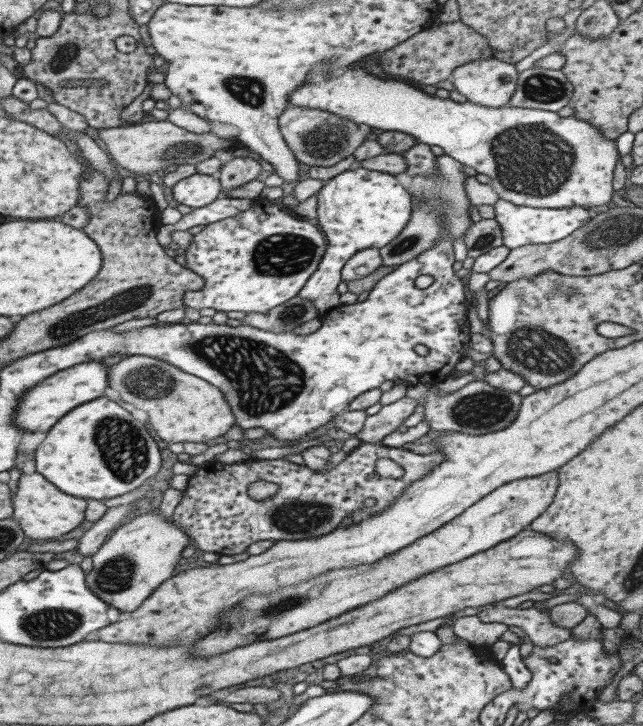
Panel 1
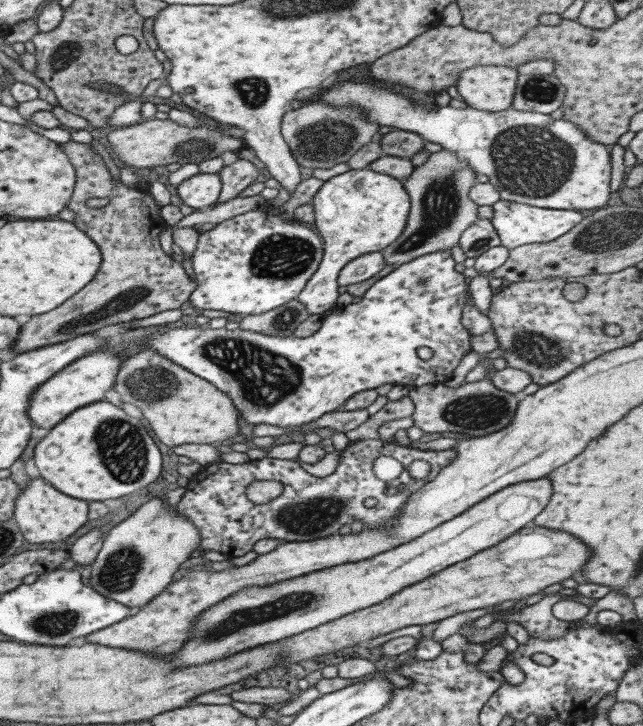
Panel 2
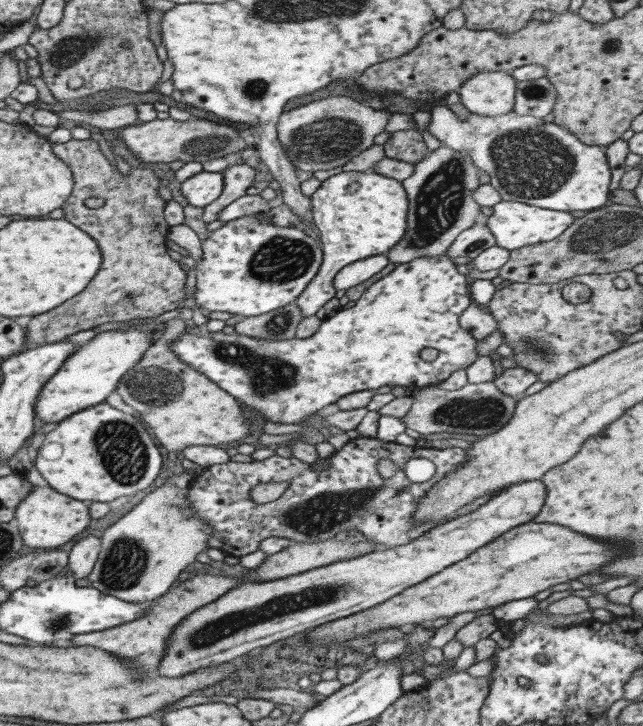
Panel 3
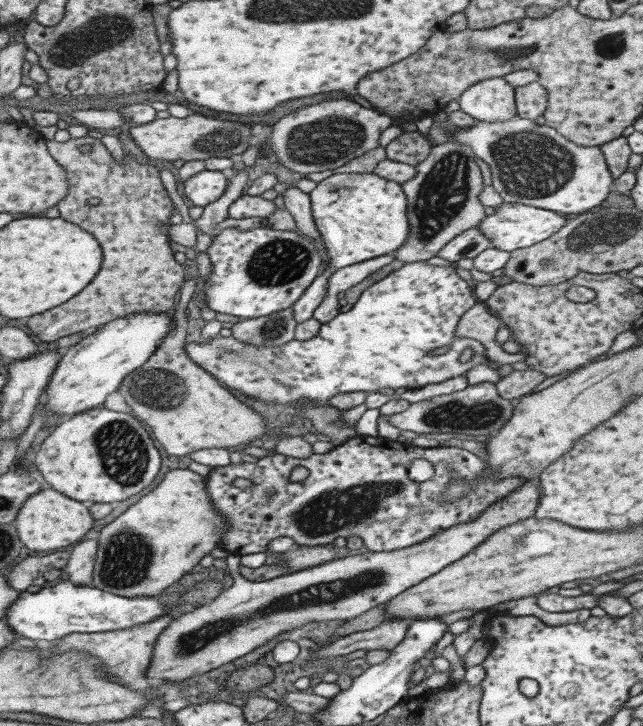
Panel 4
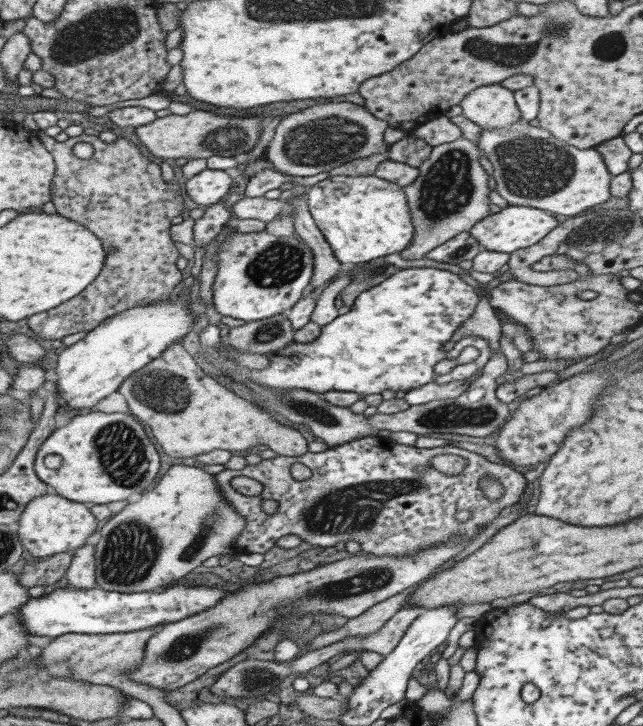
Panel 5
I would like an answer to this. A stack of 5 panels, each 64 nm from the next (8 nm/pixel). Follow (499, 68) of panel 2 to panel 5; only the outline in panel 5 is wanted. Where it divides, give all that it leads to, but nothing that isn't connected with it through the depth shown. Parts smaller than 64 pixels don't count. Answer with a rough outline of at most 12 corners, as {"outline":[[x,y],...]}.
{"outline":[[479,86],[461,114],[481,129],[520,120],[513,92]]}

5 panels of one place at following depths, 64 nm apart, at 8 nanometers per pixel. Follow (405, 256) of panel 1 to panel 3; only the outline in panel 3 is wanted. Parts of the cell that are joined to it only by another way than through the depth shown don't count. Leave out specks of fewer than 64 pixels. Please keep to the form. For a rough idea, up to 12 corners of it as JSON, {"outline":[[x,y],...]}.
{"outline":[[441,144],[400,182],[400,265],[442,255],[481,219],[479,170]]}

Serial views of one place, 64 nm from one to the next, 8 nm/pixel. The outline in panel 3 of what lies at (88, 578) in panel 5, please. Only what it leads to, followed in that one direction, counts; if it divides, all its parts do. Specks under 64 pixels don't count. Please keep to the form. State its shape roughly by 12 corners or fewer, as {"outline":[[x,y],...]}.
{"outline":[[96,535],[76,541],[67,565],[75,579],[88,577],[100,549]]}

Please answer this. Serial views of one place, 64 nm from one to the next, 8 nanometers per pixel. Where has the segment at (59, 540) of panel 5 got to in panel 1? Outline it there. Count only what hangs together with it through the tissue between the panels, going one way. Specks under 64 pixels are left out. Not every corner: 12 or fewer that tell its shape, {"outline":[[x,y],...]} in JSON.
{"outline":[[21,473],[12,519],[33,540],[81,524],[85,499]]}

